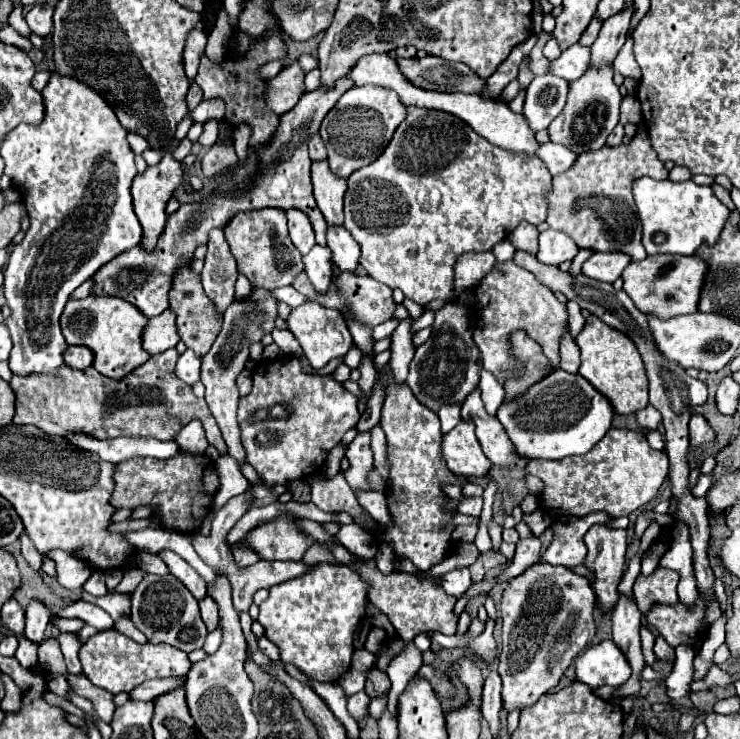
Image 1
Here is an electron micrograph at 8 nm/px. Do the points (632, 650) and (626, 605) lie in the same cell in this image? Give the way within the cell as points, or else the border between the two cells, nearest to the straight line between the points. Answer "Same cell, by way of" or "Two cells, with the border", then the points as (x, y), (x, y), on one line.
Same cell, by way of (633, 619)

